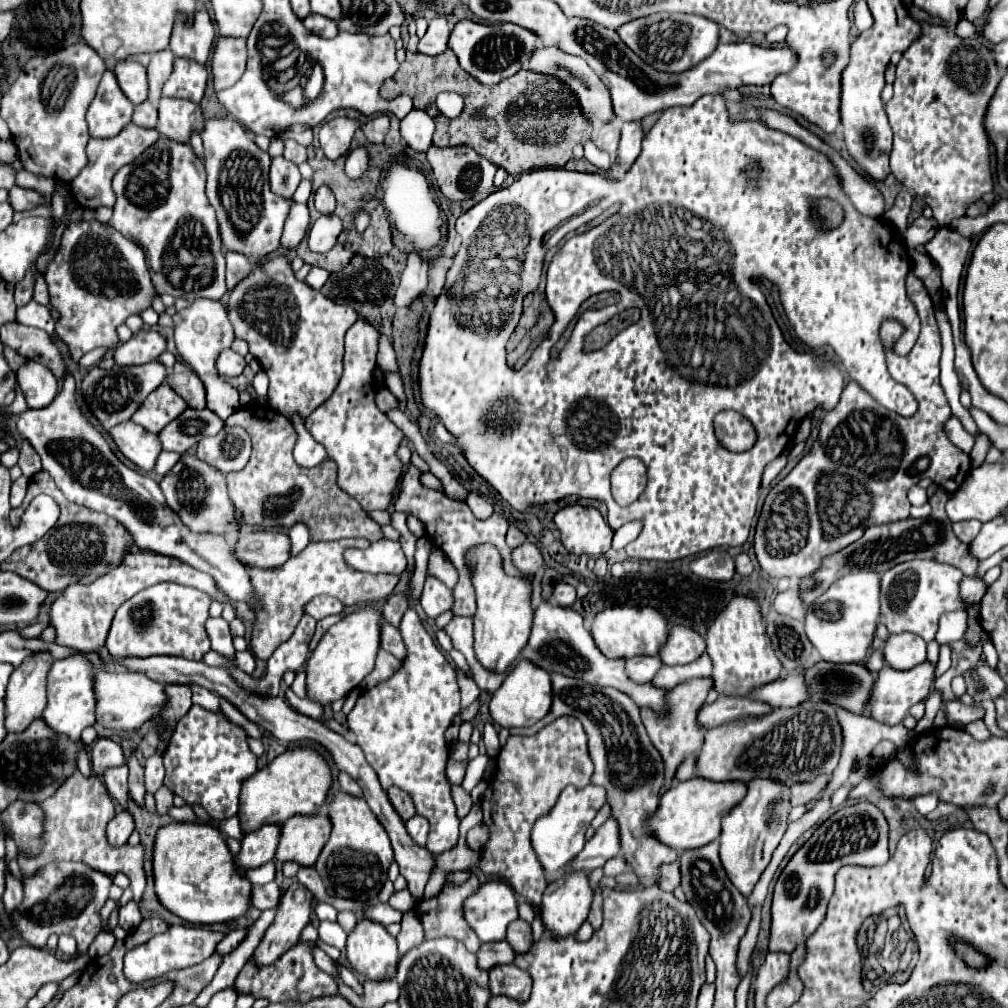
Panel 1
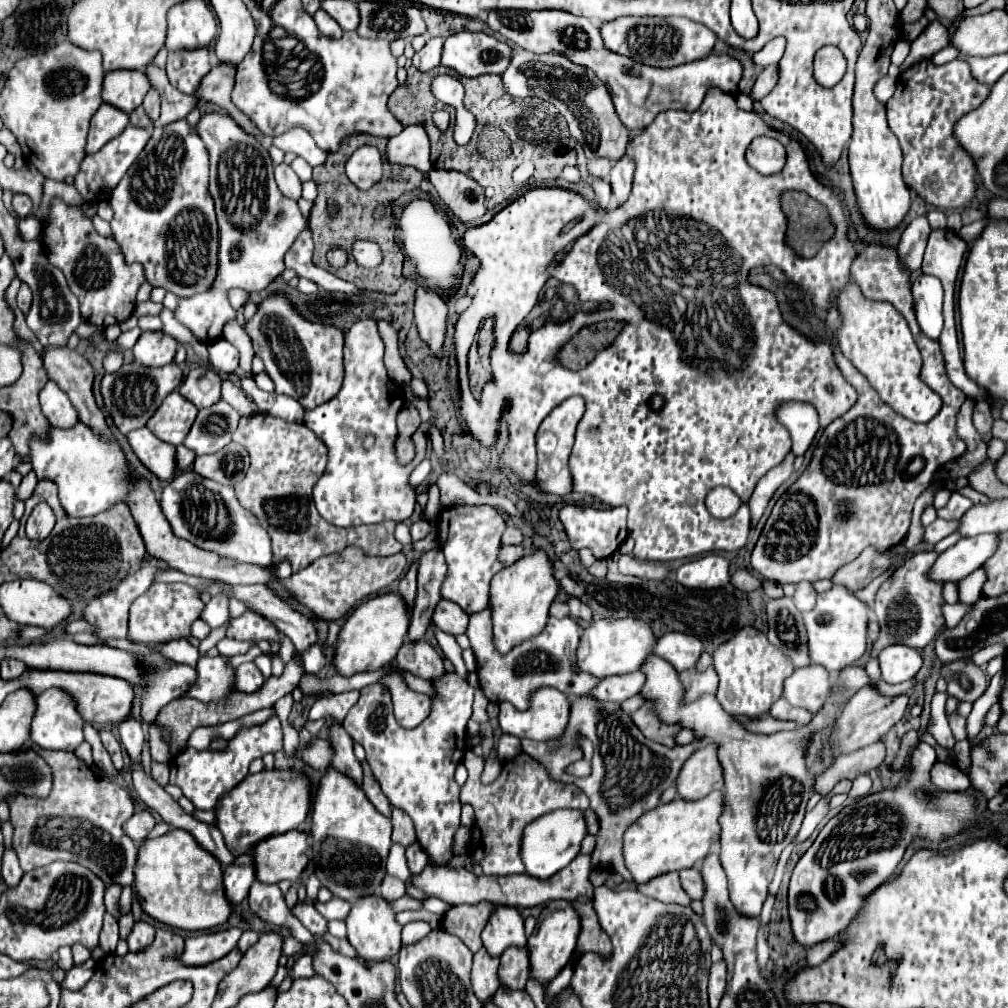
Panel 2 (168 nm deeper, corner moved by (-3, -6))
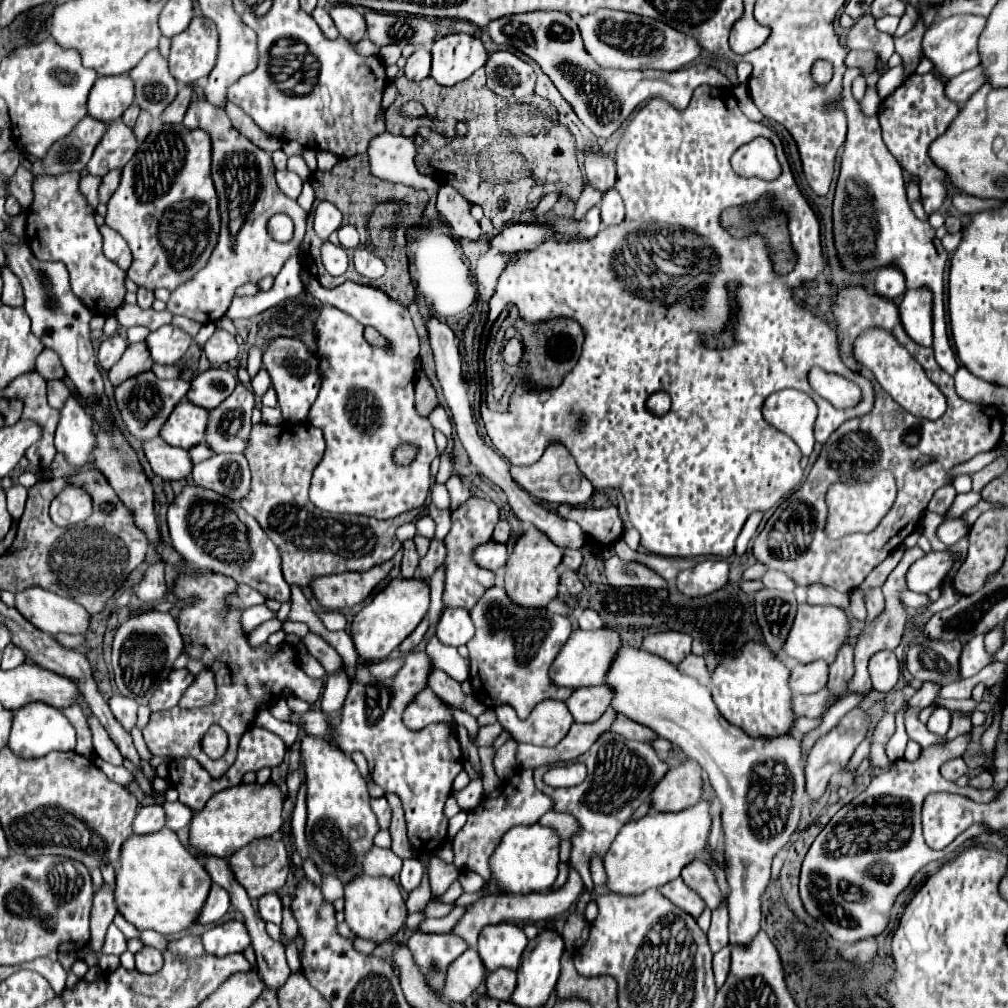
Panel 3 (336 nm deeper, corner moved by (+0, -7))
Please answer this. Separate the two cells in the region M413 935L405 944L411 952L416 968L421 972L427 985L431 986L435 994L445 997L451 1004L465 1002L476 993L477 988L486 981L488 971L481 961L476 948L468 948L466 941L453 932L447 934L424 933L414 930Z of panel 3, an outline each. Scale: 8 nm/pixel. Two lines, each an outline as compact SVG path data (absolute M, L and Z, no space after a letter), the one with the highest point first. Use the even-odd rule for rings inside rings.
M414 930L412 934L405 946L411 952L416 968L431 990L444 997L449 966L468 949L466 941L453 932L433 934Z
M468 948L448 969L448 977L444 985L445 999L451 1004L465 1002L476 993L477 988L486 981L488 971L481 961L476 948Z

